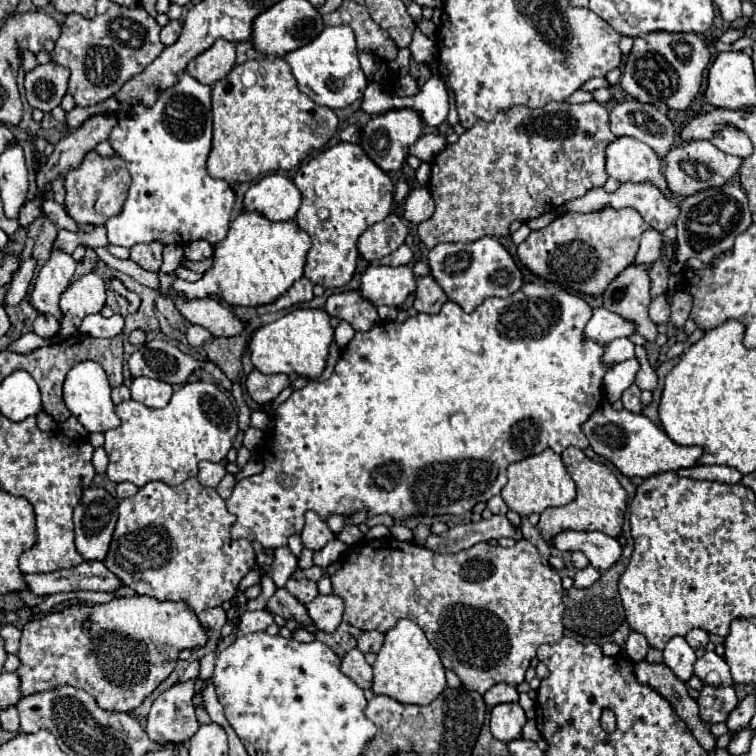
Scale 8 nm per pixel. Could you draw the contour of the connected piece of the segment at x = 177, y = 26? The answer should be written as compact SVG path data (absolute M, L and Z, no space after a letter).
M168 20L168 24L166 24L166 26L162 28L162 32L160 32L160 40L162 40L162 44L164 44L164 46L174 44L174 42L178 40L180 32L182 32L182 24L180 24L180 20Z

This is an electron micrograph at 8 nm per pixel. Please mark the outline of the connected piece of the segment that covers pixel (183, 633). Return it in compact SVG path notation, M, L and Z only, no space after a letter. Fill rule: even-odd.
M136 594L124 598L116 596L106 604L74 604L24 624L18 650L22 664L16 670L20 678L20 694L28 696L68 684L86 690L104 710L132 712L154 692L154 688L164 678L170 676L180 650L198 648L206 644L206 640L206 630L200 626L196 614L182 602L158 602L150 596ZM84 622L90 622L88 630L84 630Z

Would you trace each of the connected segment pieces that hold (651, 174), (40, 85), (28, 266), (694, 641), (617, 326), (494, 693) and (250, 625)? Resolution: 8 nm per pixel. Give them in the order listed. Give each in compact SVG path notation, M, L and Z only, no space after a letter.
M618 136L606 146L606 172L618 182L652 182L670 196L662 176L662 160L656 152L630 136Z
M54 62L38 64L34 70L26 72L24 88L28 104L42 112L50 112L52 108L60 106L62 96L66 94L68 76L70 70Z
M26 258L22 262L22 270L14 276L14 280L10 282L10 292L6 296L6 304L10 306L16 306L20 300L26 298L28 294L28 286L32 282L32 276L34 276L34 268L36 268L36 258Z
M690 630L688 634L686 634L686 642L694 648L694 650L698 650L698 648L706 648L706 644L708 644L708 632L706 630Z
M594 308L594 316L588 320L586 332L584 332L584 336L588 336L586 340L594 340L598 344L606 344L606 342L612 342L614 338L630 336L630 334L634 334L632 322L624 320L622 316L618 316L614 312L596 310L596 308Z
M494 684L484 694L484 702L488 706L496 706L496 704L502 704L502 702L518 702L518 692L510 684Z
M256 610L256 612L246 612L240 618L236 636L246 636L250 632L258 632L258 630L266 630L272 624L272 614L268 610Z

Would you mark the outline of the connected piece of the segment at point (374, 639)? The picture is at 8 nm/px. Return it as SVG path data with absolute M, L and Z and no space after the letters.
M370 630L370 632L364 632L358 638L358 650L362 650L362 652L378 652L382 648L382 642L384 642L384 634L378 632L378 630Z

